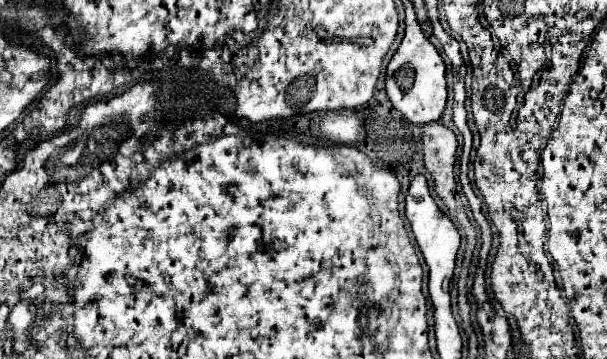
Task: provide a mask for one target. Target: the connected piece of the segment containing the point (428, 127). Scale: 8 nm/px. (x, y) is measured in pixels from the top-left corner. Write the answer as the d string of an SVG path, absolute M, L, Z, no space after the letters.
M439 120L437 122L429 122L423 126L421 130L421 146L423 146L423 162L425 162L425 170L431 174L433 182L435 182L435 194L445 202L449 214L453 216L453 220L465 230L465 240L467 240L467 252L473 250L475 246L475 228L469 222L463 204L457 198L455 192L455 174L453 174L453 164L455 164L455 156L457 156L457 136L453 134L451 128L443 126Z

